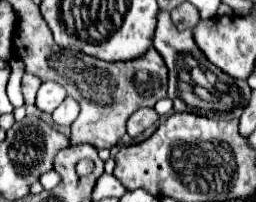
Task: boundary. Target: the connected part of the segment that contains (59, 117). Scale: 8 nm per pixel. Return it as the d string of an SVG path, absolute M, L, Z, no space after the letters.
M66 97L62 101L62 105L56 107L52 113L52 119L58 125L72 125L76 121L76 117L78 117L78 103L72 97Z

